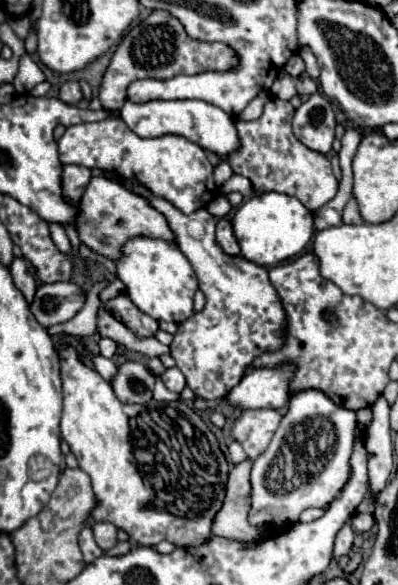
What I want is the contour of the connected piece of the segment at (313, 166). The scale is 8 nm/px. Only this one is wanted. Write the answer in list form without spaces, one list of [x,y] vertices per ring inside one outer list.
[[[270,96],[264,106],[264,114],[254,122],[244,122],[236,118],[236,128],[240,134],[240,148],[232,152],[226,162],[232,166],[234,174],[242,174],[252,180],[254,192],[282,192],[298,198],[310,212],[330,202],[338,192],[338,180],[332,174],[330,160],[326,154],[308,150],[292,134],[292,114],[294,108],[290,102]]]

